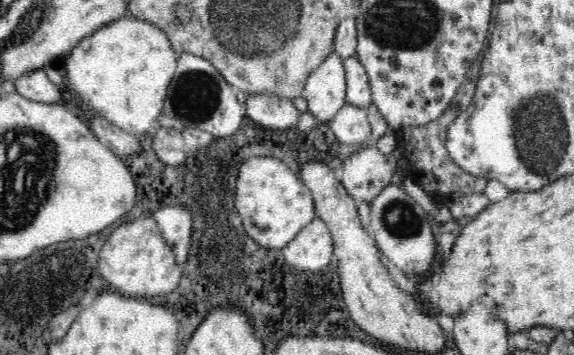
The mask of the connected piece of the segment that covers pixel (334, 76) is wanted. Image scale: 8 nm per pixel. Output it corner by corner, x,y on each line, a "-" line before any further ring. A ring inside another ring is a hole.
330,53
314,72
307,76
302,96
308,103
308,110
326,126
346,102
346,71
344,59

